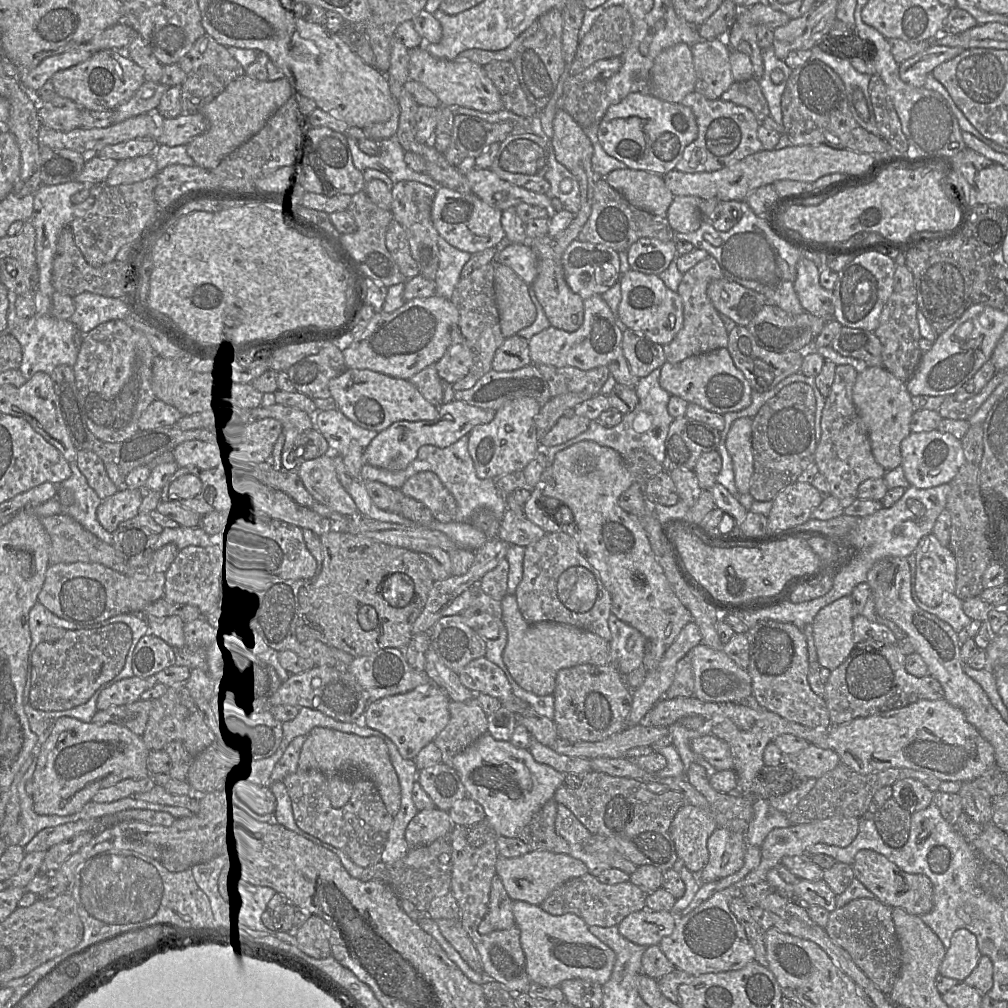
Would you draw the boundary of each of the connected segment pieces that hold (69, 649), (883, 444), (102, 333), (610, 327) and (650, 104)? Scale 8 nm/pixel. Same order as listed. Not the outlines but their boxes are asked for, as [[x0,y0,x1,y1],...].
[[28,622,131,711],[853,366,916,471],[73,319,156,442],[529,295,623,370],[598,92,698,175]]

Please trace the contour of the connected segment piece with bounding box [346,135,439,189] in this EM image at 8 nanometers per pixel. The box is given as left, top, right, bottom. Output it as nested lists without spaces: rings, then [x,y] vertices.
[[[396,135],[376,141],[380,147],[377,155],[367,155],[359,148],[357,139],[351,136],[346,136],[346,138],[354,166],[358,170],[374,169],[381,171],[392,180],[392,184],[400,181],[417,181],[436,189],[439,187],[439,184],[427,173],[415,172],[407,166],[404,161],[406,151],[400,145]]]

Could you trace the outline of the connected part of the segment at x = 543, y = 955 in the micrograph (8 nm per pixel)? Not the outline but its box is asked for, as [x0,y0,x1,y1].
[512,901,615,987]

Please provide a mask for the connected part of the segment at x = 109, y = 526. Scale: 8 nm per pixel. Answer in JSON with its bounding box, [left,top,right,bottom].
[96,486,145,533]

